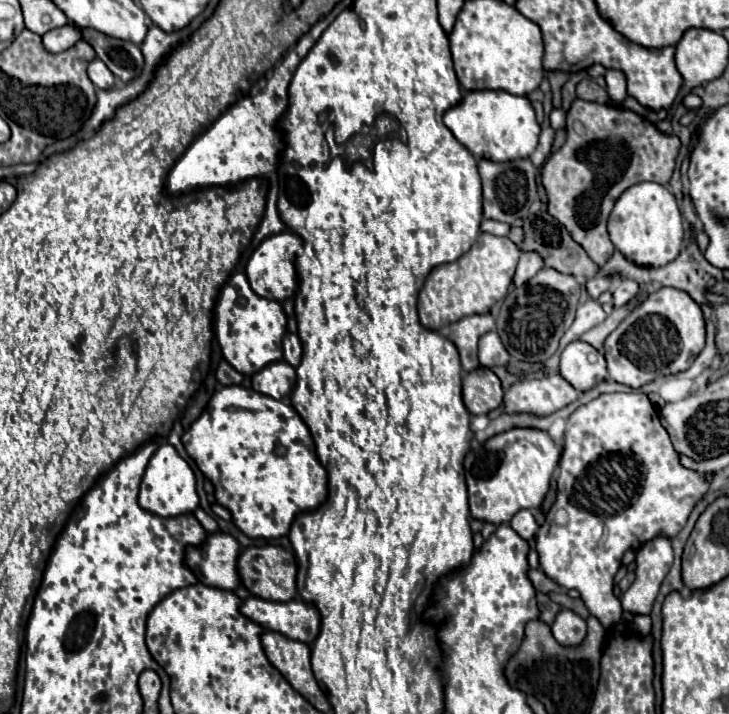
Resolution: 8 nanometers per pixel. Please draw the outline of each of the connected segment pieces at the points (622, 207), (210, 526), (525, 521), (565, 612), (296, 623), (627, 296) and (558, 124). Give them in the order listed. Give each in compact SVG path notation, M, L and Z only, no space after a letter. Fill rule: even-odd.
M644 181L632 185L620 195L612 209L608 219L608 233L614 247L636 265L662 267L674 261L682 249L684 239L682 213L678 209L676 197L658 183Z
M197 508L193 515L196 517L196 519L198 519L198 522L202 525L207 533L214 533L219 530L217 522L202 508Z
M520 509L520 511L512 517L510 525L512 525L512 529L514 529L522 539L526 539L526 541L530 541L530 539L534 537L536 529L538 529L538 523L536 523L536 519L534 519L534 515L532 515L530 509Z
M560 609L552 623L552 635L562 645L580 645L586 637L586 621L570 609Z
M248 597L240 605L240 611L262 629L282 633L306 645L312 645L320 633L318 609L312 603L304 603L300 599L278 603L260 597Z
M622 279L618 285L614 285L614 291L612 291L612 295L614 295L614 307L626 305L632 297L636 297L638 289L640 289L640 287L636 285L636 281L632 281L632 279Z
M553 108L549 119L554 130L564 128L566 125L566 112L562 108Z

